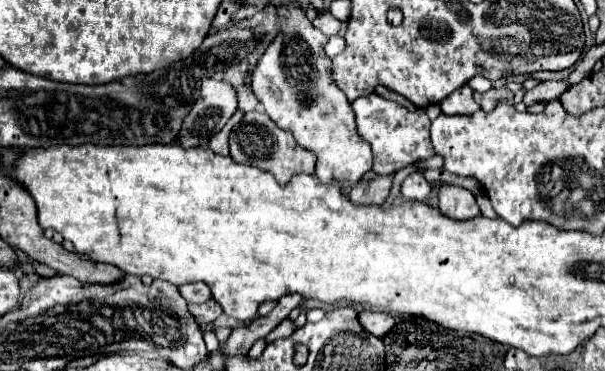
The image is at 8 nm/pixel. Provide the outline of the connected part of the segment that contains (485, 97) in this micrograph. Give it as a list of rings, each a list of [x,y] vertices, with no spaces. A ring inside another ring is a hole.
[[[499,86],[499,88],[491,88],[491,90],[483,92],[483,94],[474,91],[473,98],[477,100],[477,104],[485,112],[491,112],[499,102],[513,102],[513,92],[507,90],[505,86]]]

